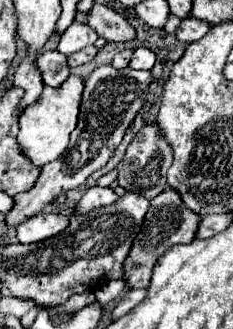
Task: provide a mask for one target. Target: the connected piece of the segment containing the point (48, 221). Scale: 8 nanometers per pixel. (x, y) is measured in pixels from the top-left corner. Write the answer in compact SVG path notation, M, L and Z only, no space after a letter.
M40 213L30 217L26 223L18 225L16 235L20 243L38 243L44 241L52 235L56 235L58 231L62 231L68 223L66 215L60 213Z

